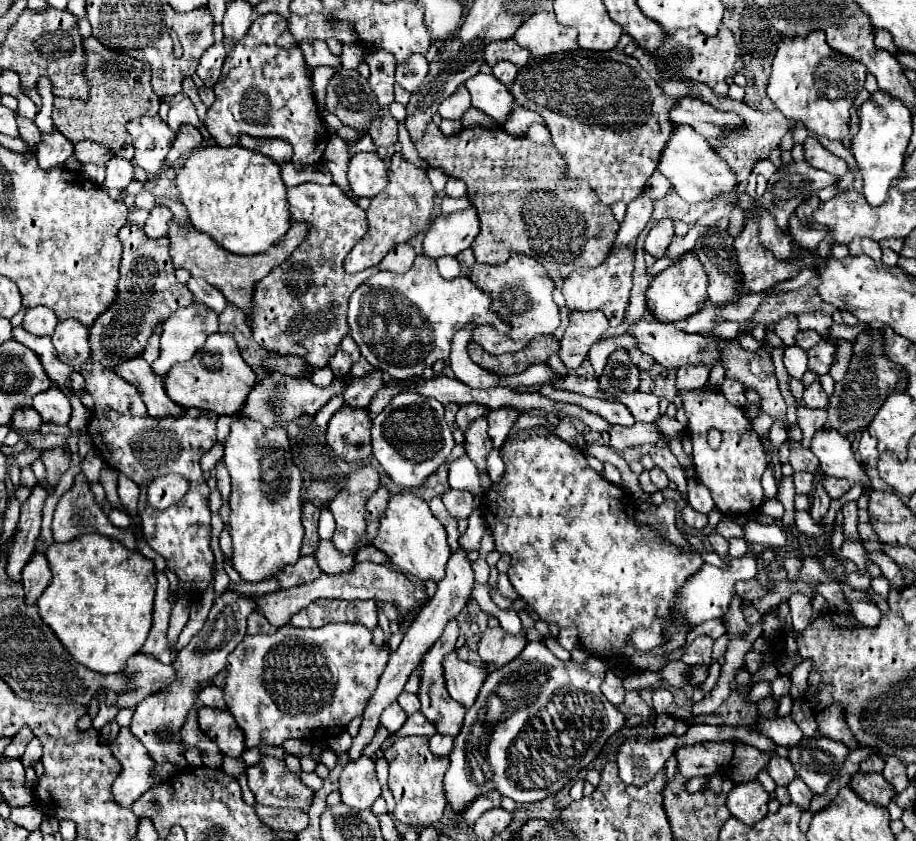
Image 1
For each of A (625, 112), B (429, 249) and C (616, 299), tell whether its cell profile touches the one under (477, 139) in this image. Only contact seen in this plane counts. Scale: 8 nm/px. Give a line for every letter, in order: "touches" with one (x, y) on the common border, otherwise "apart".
A: touches (599, 198)
B: touches (479, 224)
C: touches (595, 266)

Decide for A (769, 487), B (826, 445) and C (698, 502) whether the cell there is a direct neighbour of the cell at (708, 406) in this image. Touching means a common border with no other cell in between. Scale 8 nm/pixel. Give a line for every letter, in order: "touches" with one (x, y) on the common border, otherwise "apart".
A: touches (763, 472)
B: apart
C: touches (706, 488)

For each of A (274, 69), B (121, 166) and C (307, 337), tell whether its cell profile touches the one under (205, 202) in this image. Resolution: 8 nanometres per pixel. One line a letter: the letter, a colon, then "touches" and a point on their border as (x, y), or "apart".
A: touches (226, 146)
B: apart
C: touches (287, 205)

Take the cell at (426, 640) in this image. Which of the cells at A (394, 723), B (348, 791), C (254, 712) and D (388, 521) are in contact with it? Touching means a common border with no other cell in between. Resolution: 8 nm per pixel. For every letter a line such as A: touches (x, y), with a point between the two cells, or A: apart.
A: touches (384, 709)
B: touches (357, 758)
C: touches (377, 684)
D: touches (445, 569)

